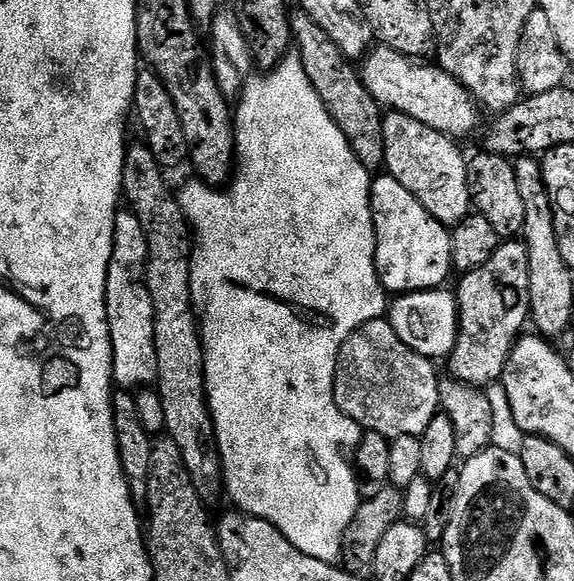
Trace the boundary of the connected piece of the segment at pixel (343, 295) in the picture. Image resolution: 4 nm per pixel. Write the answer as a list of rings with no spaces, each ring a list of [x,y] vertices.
[[[288,55],[284,57],[280,65],[275,66],[275,68],[266,70],[262,75],[251,76],[247,81],[247,86],[245,86],[243,92],[239,94],[237,104],[233,109],[233,120],[235,122],[235,156],[237,158],[237,164],[229,184],[226,187],[212,187],[206,185],[204,181],[191,179],[191,182],[189,182],[183,190],[178,190],[177,193],[178,203],[183,208],[183,214],[187,216],[187,224],[190,225],[193,230],[193,248],[191,251],[191,303],[195,306],[197,316],[201,322],[201,336],[203,338],[203,378],[205,379],[207,399],[211,406],[211,418],[215,424],[215,434],[217,435],[219,454],[221,455],[221,463],[223,464],[223,488],[226,496],[231,496],[231,501],[235,504],[232,506],[234,506],[236,510],[246,513],[248,517],[260,517],[269,523],[273,523],[281,531],[281,535],[285,535],[285,539],[289,539],[289,543],[293,543],[293,547],[297,547],[297,551],[309,555],[313,559],[321,559],[328,563],[335,563],[343,556],[343,532],[349,527],[349,523],[353,523],[353,515],[358,511],[361,504],[361,498],[359,496],[360,478],[357,476],[357,473],[347,473],[347,465],[343,465],[343,457],[339,457],[340,443],[342,443],[342,441],[348,441],[355,445],[355,436],[357,436],[361,430],[356,421],[349,419],[349,415],[345,415],[337,407],[337,403],[335,402],[335,368],[337,367],[337,359],[341,355],[341,347],[347,342],[349,335],[353,335],[365,323],[380,320],[389,309],[389,297],[382,283],[379,281],[379,272],[375,266],[375,224],[373,223],[373,215],[371,214],[372,178],[365,175],[363,164],[357,159],[357,155],[353,155],[353,151],[349,147],[345,135],[341,135],[337,123],[333,123],[333,119],[325,111],[325,103],[321,103],[317,91],[313,91],[313,83],[309,83],[309,75],[305,75],[305,67],[297,55]]]

